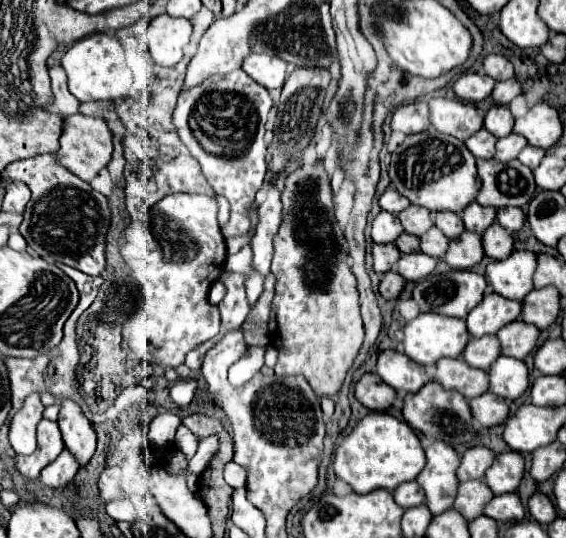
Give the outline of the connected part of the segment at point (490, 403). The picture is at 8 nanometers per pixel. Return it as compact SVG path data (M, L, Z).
M483 393L481 397L475 397L469 401L473 417L483 425L483 427L495 427L505 423L509 417L509 405L505 399L493 395L493 393Z

